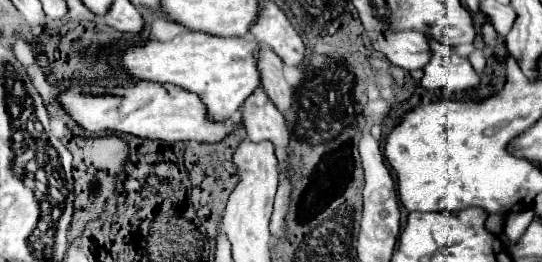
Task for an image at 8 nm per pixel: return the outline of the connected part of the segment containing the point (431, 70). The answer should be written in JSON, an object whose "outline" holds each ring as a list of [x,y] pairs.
{"outline":[[[426,35],[426,39],[432,57],[424,67],[424,77],[420,81],[424,89],[444,89],[448,93],[454,93],[480,85],[480,77],[468,63],[468,59],[456,55],[452,47],[436,41],[430,35]]]}

